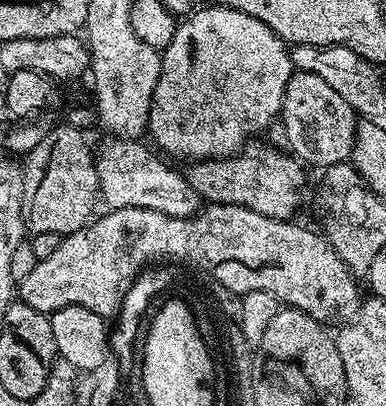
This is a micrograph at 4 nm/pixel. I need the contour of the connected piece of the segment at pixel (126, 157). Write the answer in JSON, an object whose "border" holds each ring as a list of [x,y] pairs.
{"border":[[[113,137],[95,155],[96,171],[100,181],[99,197],[108,210],[118,208],[150,208],[154,212],[166,212],[166,216],[191,218],[201,209],[202,199],[188,183],[187,177],[172,166],[167,166],[155,149],[143,146],[143,141]]]}

